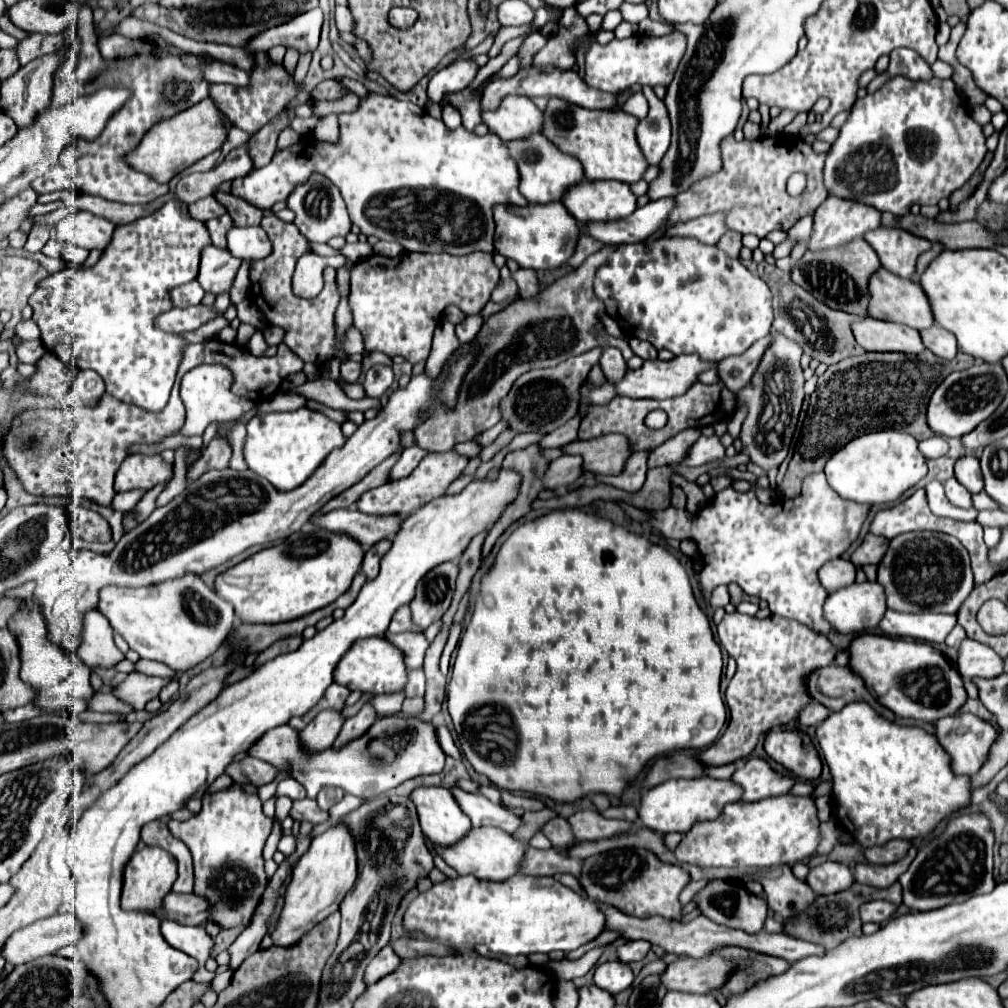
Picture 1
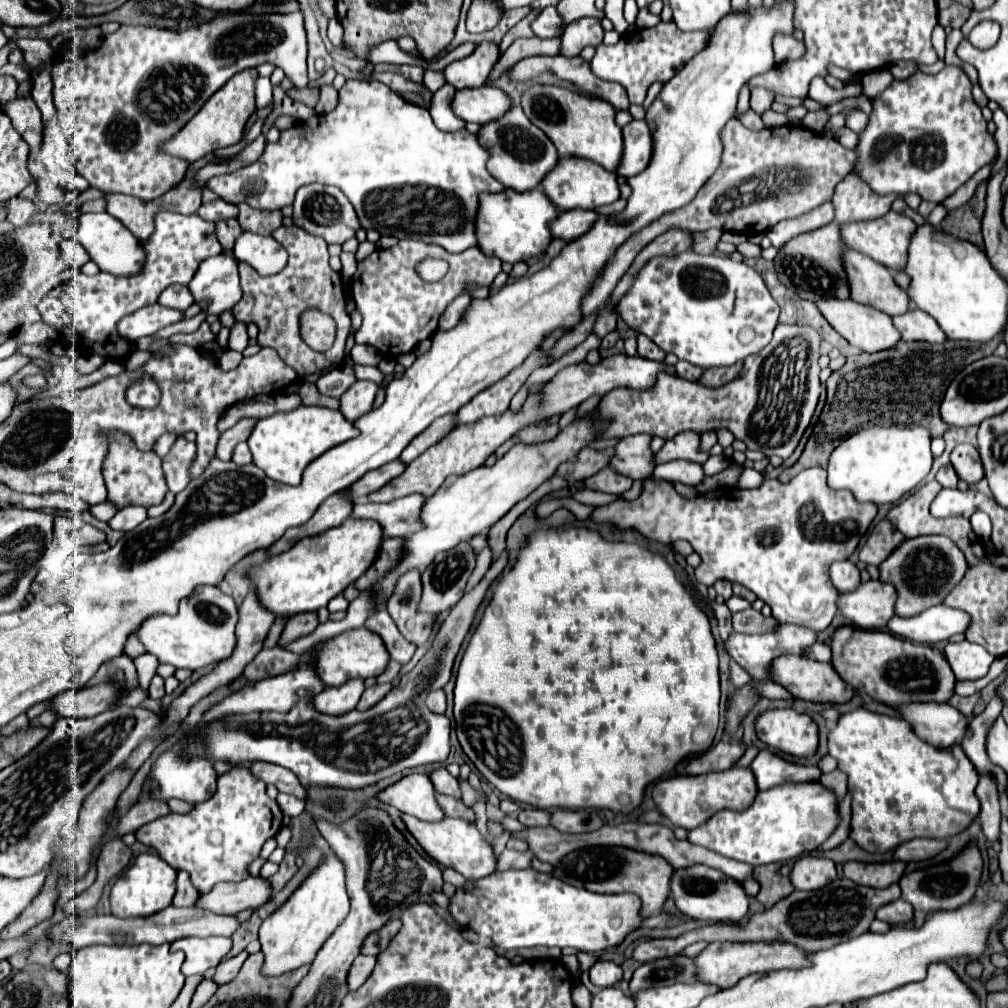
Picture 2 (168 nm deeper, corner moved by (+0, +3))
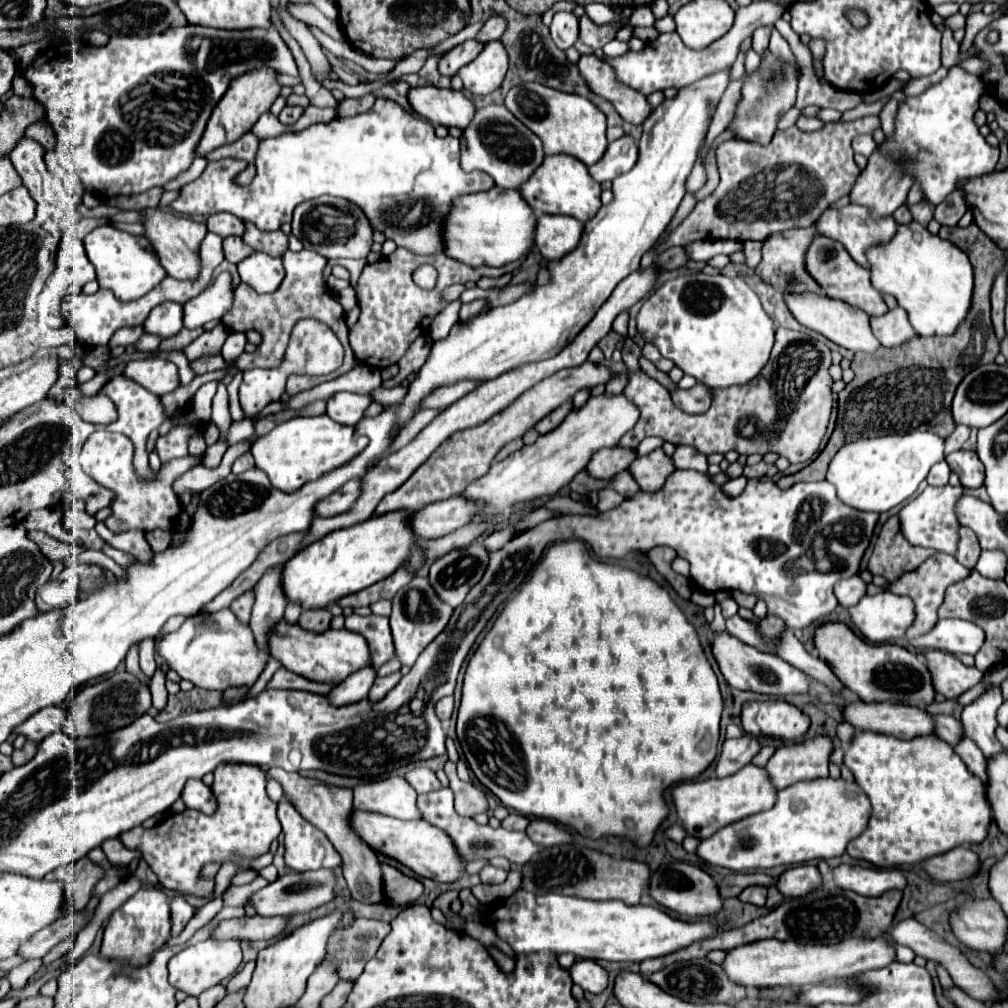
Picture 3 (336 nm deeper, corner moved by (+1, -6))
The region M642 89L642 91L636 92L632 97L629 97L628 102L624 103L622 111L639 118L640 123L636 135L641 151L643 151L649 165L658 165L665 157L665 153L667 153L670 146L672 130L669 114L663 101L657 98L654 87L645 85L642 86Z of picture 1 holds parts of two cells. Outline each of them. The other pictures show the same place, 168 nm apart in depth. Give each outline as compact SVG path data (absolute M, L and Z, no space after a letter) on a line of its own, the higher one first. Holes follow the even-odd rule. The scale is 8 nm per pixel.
M642 86L648 101L648 115L640 120L636 130L637 141L649 165L658 165L665 157L672 136L669 114L665 104L657 98L654 87Z
M639 91L634 93L632 97L629 97L628 102L624 103L622 111L642 120L645 119L646 115L648 115L648 109L649 106L647 98L645 98L642 91Z

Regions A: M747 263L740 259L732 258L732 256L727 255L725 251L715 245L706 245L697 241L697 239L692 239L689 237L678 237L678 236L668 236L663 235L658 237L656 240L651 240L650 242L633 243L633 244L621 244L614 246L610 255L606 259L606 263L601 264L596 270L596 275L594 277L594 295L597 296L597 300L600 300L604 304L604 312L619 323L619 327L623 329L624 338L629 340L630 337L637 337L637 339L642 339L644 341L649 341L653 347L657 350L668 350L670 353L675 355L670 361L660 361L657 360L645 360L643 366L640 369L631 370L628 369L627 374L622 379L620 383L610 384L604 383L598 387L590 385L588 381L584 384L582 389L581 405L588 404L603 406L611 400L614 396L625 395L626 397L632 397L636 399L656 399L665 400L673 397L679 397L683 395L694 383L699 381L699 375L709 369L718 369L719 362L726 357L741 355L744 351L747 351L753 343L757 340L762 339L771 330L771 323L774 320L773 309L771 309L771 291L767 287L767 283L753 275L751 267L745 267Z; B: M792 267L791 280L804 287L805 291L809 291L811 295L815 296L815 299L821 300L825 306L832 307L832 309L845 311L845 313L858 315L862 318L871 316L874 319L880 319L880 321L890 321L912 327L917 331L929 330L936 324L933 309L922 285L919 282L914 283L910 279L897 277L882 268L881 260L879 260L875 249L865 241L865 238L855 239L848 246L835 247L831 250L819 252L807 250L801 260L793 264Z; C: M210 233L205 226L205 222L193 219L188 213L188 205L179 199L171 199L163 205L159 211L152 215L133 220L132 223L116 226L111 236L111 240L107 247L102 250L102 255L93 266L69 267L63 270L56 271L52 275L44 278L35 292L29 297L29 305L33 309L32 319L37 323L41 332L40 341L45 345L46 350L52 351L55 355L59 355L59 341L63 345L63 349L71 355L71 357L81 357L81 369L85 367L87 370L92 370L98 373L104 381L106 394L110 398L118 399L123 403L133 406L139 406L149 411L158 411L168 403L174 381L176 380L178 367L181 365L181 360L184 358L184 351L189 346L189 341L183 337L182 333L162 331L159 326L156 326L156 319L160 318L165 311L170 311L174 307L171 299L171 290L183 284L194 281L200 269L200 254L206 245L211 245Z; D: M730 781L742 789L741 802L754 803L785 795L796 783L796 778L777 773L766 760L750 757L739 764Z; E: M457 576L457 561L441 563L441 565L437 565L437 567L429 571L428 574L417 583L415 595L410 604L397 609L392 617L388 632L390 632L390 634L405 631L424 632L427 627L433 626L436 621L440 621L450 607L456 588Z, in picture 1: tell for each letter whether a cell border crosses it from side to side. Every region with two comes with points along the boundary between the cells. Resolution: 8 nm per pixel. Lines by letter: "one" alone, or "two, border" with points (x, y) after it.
A: two, border (675, 355), (695, 353), (707, 361), (718, 362)
B: two, border (882, 268), (867, 283), (871, 294), (871, 300), (867, 307), (869, 315)
C: one
D: one
E: two, border (408, 605), (411, 622), (418, 630)

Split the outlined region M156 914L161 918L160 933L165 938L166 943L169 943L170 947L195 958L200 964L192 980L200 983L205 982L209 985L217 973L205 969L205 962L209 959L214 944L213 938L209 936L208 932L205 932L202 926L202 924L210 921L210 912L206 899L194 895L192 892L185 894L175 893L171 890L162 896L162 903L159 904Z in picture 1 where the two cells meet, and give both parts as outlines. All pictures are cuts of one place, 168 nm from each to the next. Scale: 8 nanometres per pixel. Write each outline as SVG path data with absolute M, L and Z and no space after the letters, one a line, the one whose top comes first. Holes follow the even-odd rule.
M166 892L162 896L156 914L162 920L176 921L184 925L202 925L210 921L206 899L191 893Z
M162 920L160 924L160 933L165 938L170 947L183 951L183 953L196 959L200 964L196 975L192 980L200 983L208 983L216 977L215 972L205 969L207 959L210 957L210 951L214 944L208 932L202 925L184 925L171 920Z

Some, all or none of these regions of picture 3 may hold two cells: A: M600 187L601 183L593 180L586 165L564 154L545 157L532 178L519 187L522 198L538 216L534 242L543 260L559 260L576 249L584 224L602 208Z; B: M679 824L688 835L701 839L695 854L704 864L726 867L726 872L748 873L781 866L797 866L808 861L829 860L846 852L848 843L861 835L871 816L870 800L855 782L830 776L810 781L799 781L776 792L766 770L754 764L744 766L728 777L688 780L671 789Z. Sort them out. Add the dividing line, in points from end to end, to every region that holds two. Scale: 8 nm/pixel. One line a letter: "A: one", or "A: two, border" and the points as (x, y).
A: two, border (538, 217), (545, 213), (566, 215), (573, 216), (584, 223)
B: two, border (777, 792), (773, 804), (766, 810), (755, 812), (726, 824), (701, 840)

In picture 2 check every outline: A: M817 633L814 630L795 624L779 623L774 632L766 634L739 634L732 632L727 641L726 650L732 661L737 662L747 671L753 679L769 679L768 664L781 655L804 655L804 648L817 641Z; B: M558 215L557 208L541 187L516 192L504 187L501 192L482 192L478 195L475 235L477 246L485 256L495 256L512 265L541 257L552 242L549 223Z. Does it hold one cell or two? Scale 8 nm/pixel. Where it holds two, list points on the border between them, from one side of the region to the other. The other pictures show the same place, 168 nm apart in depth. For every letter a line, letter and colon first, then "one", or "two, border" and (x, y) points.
A: one
B: one

